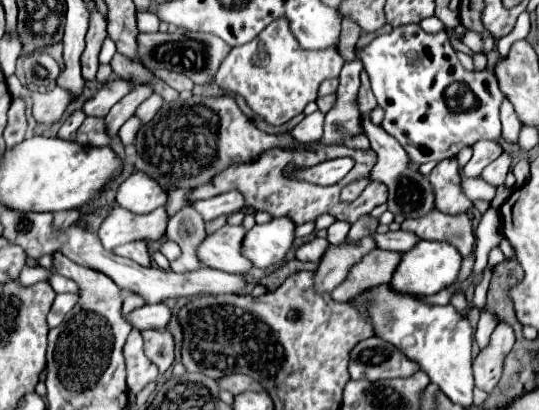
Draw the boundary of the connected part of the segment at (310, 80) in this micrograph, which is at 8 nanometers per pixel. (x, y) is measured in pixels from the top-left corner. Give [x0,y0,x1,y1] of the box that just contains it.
[215,17,343,125]

